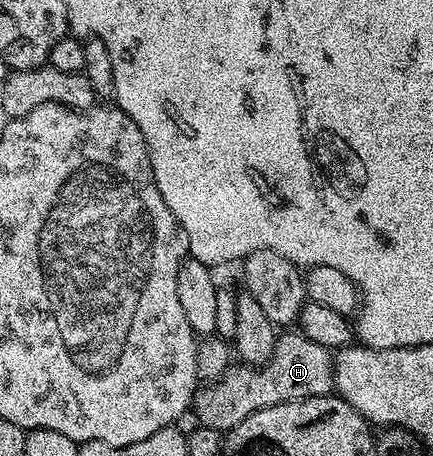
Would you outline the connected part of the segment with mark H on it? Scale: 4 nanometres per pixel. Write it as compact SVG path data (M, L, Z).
M286 330L274 343L272 358L266 364L234 366L213 383L203 383L194 394L192 411L199 416L201 427L229 434L248 414L256 414L256 410L293 400L329 396L334 391L331 349L312 342L301 331Z

